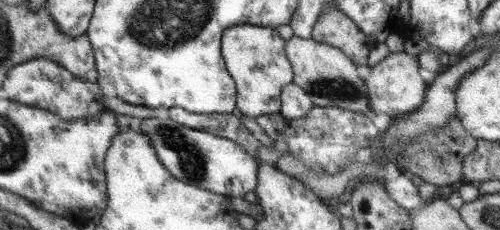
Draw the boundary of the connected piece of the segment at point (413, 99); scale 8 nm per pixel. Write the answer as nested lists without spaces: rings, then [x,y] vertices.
[[[404,50],[390,53],[378,64],[371,66],[370,73],[363,79],[368,88],[370,114],[388,114],[394,119],[398,114],[412,113],[412,110],[417,110],[424,102],[424,92],[427,92],[426,82],[418,76],[418,72],[420,72],[418,57]]]

